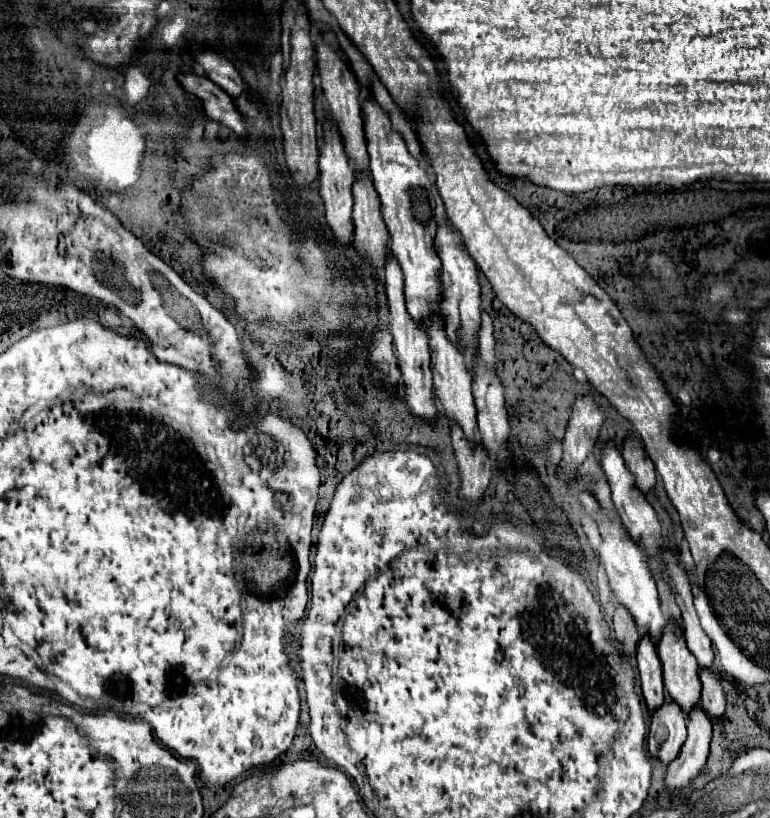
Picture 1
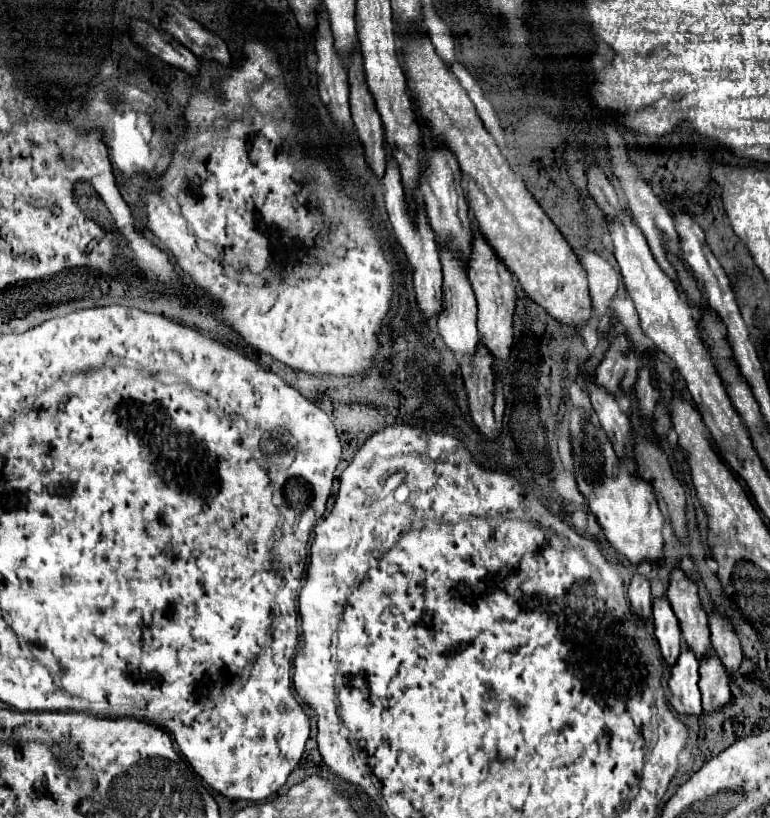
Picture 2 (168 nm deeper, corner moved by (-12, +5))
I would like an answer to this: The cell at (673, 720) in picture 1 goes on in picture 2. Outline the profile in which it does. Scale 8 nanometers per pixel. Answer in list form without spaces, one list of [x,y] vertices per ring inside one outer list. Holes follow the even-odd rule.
[[[682,644],[678,662],[672,666],[672,678],[668,682],[670,686],[670,706],[676,708],[680,714],[702,714],[700,704],[700,688],[698,688],[698,658],[694,652]]]

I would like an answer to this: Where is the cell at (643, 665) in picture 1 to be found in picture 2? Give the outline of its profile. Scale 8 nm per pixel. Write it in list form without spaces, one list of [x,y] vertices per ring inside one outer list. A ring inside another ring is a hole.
[[[660,596],[660,598],[654,598],[652,602],[652,610],[654,610],[654,628],[656,628],[656,638],[660,642],[660,648],[662,648],[662,656],[664,660],[672,666],[680,654],[680,624],[678,624],[678,618],[666,598]]]

